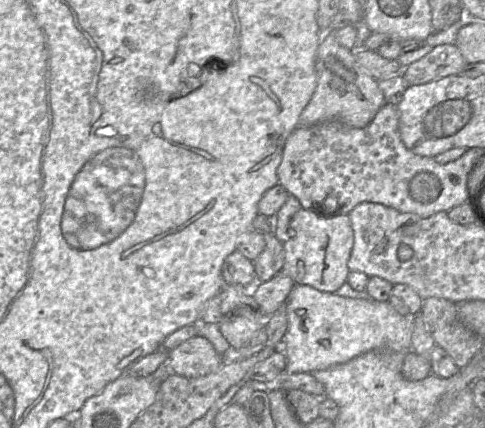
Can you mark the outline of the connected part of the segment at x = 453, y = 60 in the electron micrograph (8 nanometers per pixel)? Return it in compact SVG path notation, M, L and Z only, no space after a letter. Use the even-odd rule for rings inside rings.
M455 44L439 45L404 68L402 76L409 86L420 85L450 75L460 75L467 64Z

